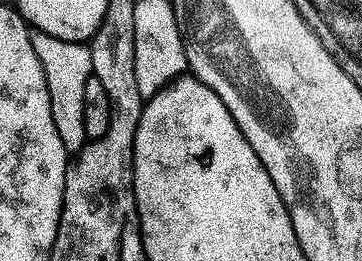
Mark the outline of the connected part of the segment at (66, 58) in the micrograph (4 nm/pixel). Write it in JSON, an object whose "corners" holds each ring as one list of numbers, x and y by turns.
{"corners":[[33,31,35,54,43,61,43,73,47,73,47,89,51,93,51,113,55,116,55,129,59,129,59,137,63,145,71,153,82,151,86,145,85,130,83,129,83,92,87,90,87,81,93,78,93,53,84,43,59,41,59,37,51,37,42,31]]}

